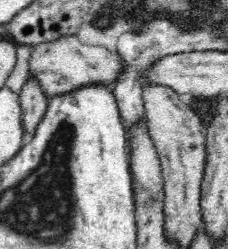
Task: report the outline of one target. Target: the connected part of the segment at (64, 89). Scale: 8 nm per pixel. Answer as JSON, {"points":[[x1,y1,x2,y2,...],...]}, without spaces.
{"points":[[64,36,55,40,34,46,29,59,29,77,40,84,46,96,61,96,82,86,106,86,113,89,125,70,118,49,110,51,98,45,85,45,78,36]]}

